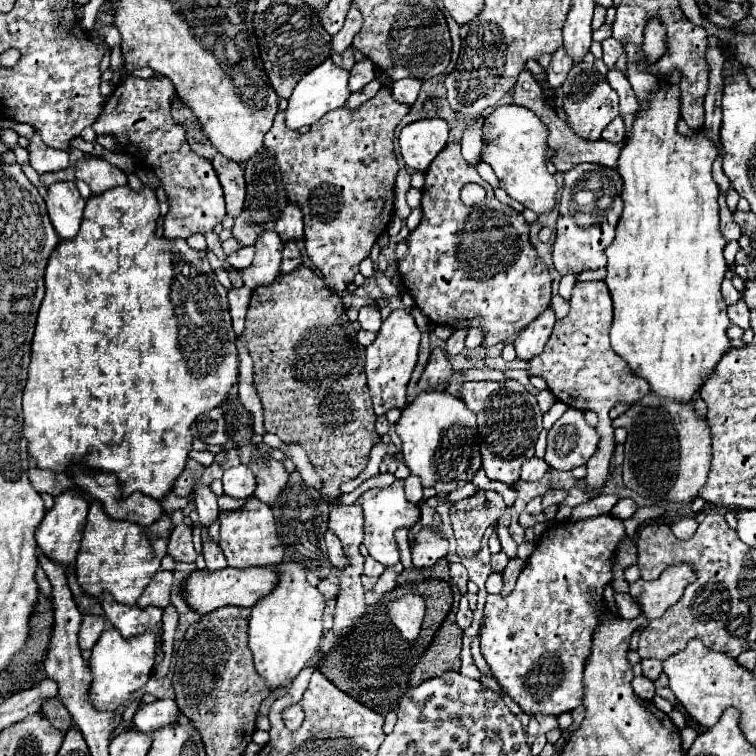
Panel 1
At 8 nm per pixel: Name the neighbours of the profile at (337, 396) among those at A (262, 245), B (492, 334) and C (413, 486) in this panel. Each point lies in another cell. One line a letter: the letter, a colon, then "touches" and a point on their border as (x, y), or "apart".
A: touches (265, 284)
B: apart
C: apart

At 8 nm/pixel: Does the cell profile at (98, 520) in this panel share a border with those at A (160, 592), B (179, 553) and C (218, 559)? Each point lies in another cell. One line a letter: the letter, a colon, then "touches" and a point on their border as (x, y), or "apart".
A: touches (147, 585)
B: touches (169, 539)
C: apart

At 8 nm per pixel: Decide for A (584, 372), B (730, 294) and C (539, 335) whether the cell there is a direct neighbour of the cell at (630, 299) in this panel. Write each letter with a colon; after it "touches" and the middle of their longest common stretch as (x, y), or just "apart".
A: touches (611, 343)
B: touches (722, 293)
C: apart

